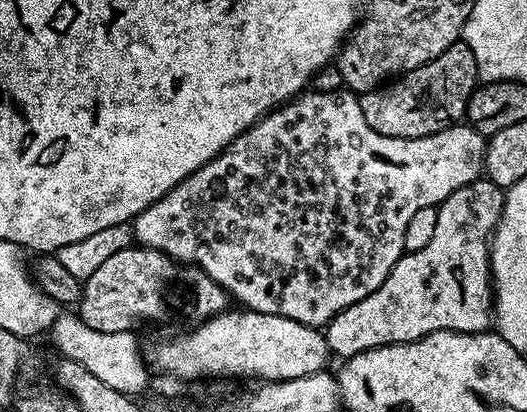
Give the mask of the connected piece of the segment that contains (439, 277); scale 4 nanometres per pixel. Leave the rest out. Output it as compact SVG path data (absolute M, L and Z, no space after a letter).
M479 177L468 185L456 189L437 206L436 229L428 245L419 251L406 251L388 273L388 277L368 297L348 305L337 317L325 324L326 346L331 352L348 360L353 355L371 351L374 347L387 347L393 343L411 343L428 333L459 331L472 333L485 331L492 323L492 280L490 278L490 240L498 218L502 216L503 188L492 180Z

